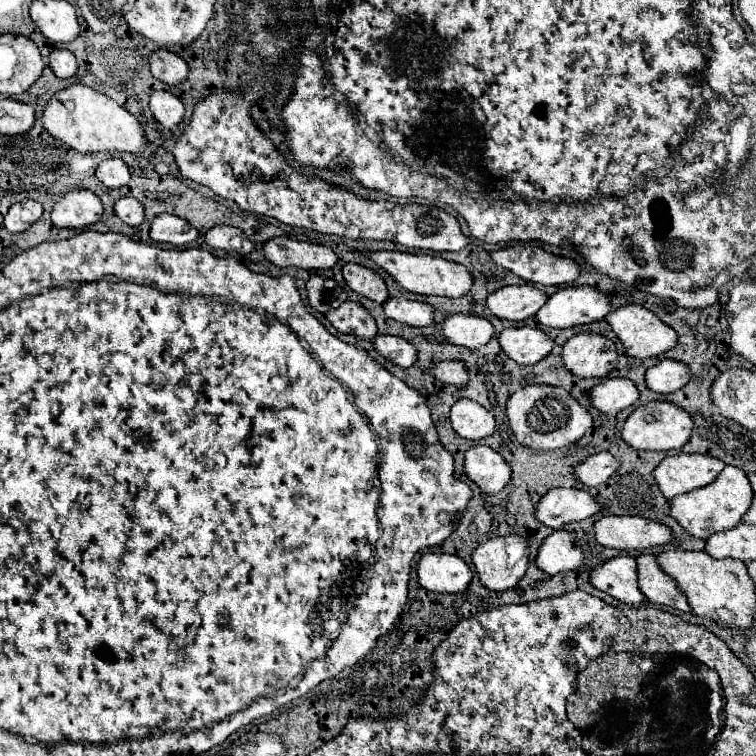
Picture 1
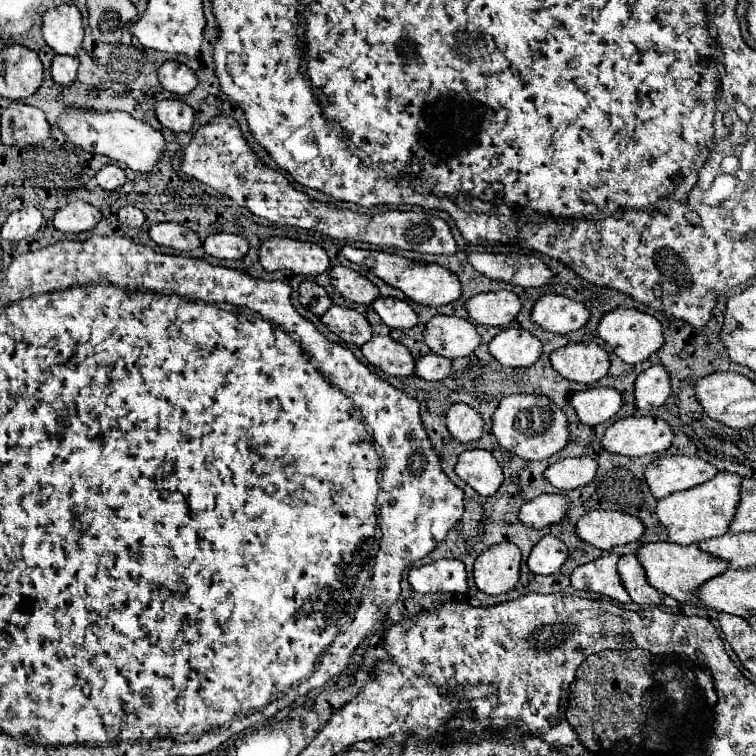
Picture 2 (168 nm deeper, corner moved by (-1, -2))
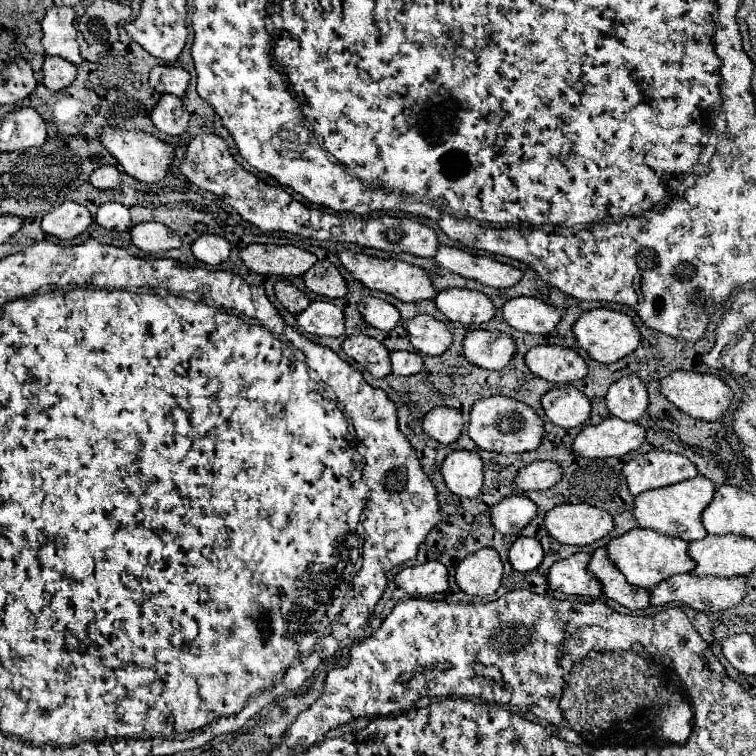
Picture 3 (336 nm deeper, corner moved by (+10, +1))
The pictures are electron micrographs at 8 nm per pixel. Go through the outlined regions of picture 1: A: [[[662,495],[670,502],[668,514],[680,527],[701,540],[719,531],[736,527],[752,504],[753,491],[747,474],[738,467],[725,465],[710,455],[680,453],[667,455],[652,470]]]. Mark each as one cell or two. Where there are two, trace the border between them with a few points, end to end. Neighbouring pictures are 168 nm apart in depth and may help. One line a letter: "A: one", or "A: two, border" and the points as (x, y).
A: two, border (725, 465), (709, 483), (677, 494), (670, 501)

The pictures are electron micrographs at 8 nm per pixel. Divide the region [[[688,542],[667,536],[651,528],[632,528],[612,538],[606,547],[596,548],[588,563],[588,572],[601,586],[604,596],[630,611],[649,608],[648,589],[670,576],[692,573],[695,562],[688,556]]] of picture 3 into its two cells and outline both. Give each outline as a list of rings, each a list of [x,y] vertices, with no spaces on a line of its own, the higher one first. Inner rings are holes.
[[[632,528],[612,538],[605,547],[609,562],[624,574],[632,586],[650,589],[657,582],[670,576],[692,573],[695,562],[688,556],[688,542],[675,536],[667,536],[651,528]]]
[[[604,547],[596,548],[592,552],[588,563],[588,572],[601,586],[604,596],[622,604],[630,611],[639,611],[649,608],[650,598],[648,589],[632,586],[617,570],[616,566],[609,562],[608,555]]]

